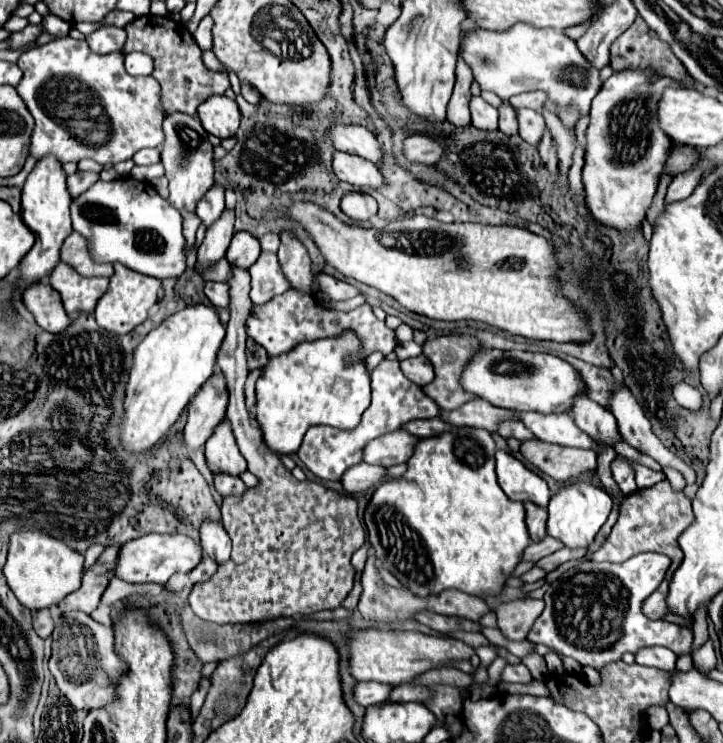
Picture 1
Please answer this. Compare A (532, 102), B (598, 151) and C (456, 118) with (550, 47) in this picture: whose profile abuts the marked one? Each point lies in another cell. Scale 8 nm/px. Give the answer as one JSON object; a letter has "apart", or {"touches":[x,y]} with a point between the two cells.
{"A":{"touches":[531,91]},"B":{"touches":[594,97]},"C":{"touches":[467,66]}}

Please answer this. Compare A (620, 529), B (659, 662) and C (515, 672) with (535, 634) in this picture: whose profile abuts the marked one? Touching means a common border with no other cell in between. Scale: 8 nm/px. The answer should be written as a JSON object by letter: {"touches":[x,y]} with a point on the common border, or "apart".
{"A":{"touches":[655,588]},"B":{"touches":[660,646]},"C":"apart"}

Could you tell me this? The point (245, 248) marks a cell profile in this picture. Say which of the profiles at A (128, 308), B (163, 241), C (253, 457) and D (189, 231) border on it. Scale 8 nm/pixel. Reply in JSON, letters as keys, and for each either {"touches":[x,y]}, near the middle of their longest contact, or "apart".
{"A":"apart","B":"apart","C":{"touches":[239,268]},"D":"apart"}

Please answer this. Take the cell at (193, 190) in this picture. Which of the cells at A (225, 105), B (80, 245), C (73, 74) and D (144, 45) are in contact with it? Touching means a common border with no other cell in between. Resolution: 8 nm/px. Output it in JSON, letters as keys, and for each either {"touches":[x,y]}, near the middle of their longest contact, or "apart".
{"A":{"touches":[201,124]},"B":"apart","C":{"touches":[162,131]},"D":{"touches":[180,112]}}

